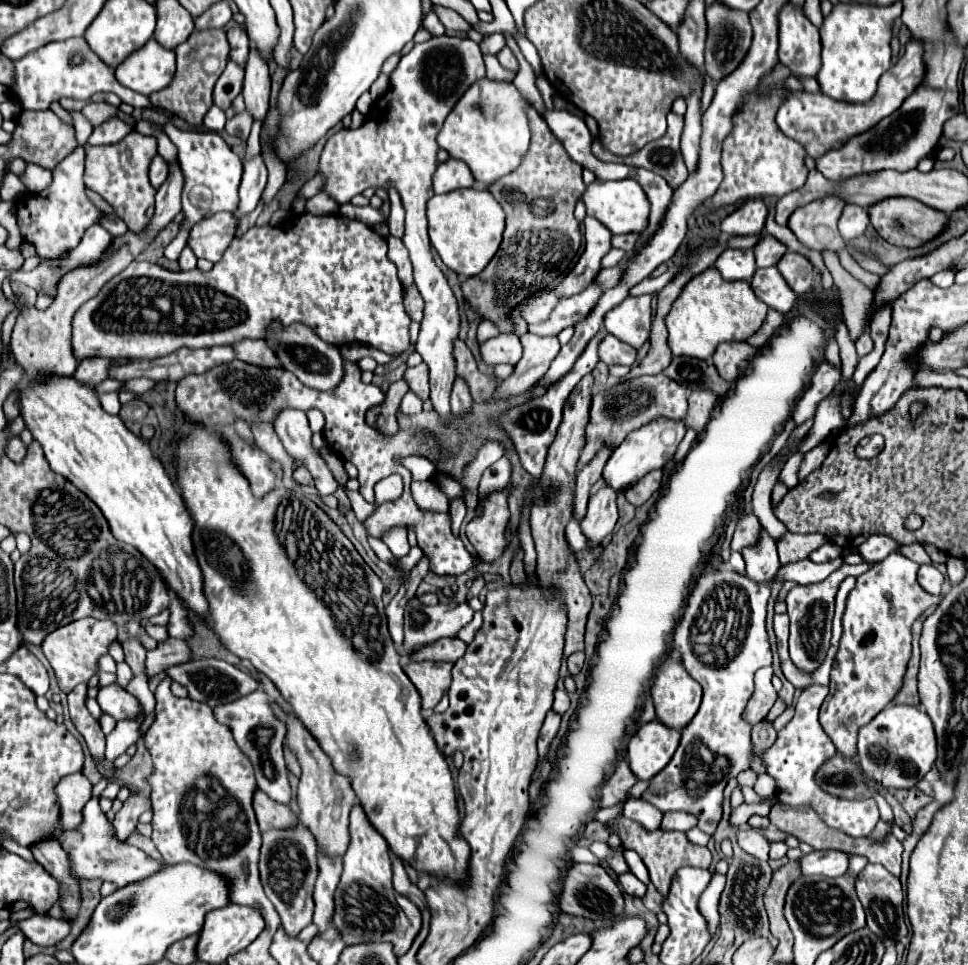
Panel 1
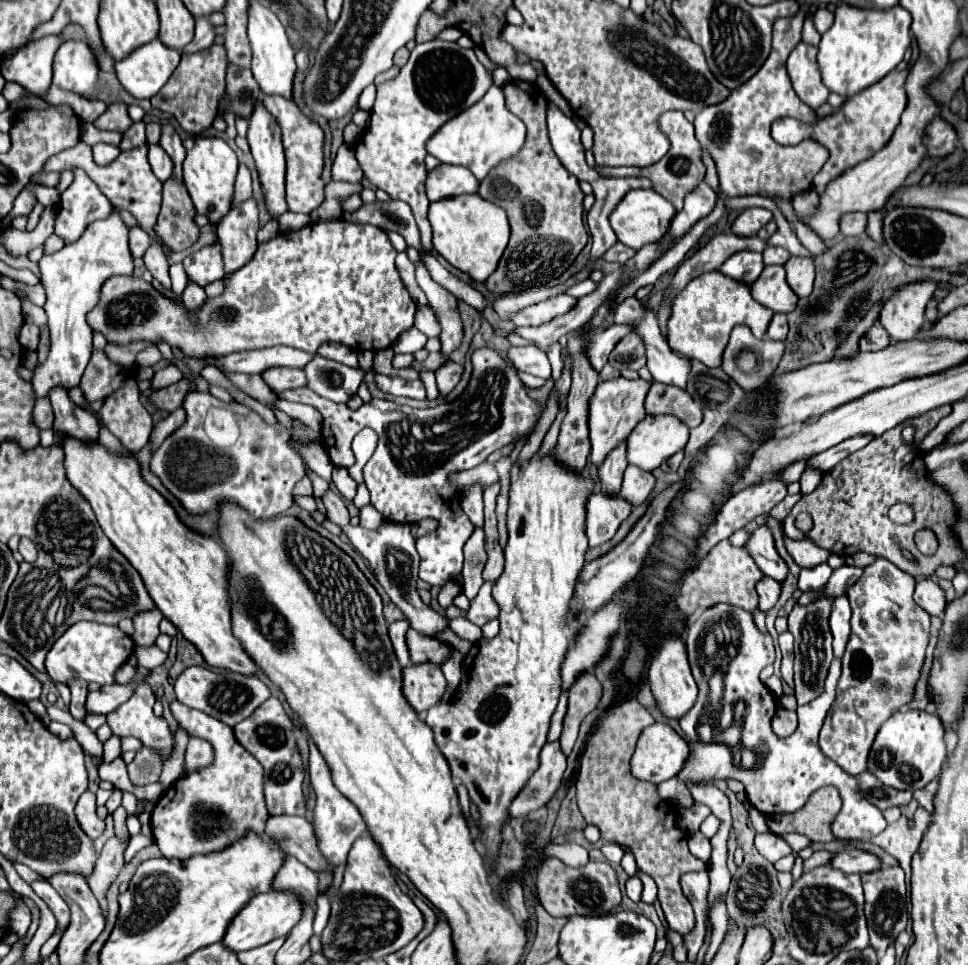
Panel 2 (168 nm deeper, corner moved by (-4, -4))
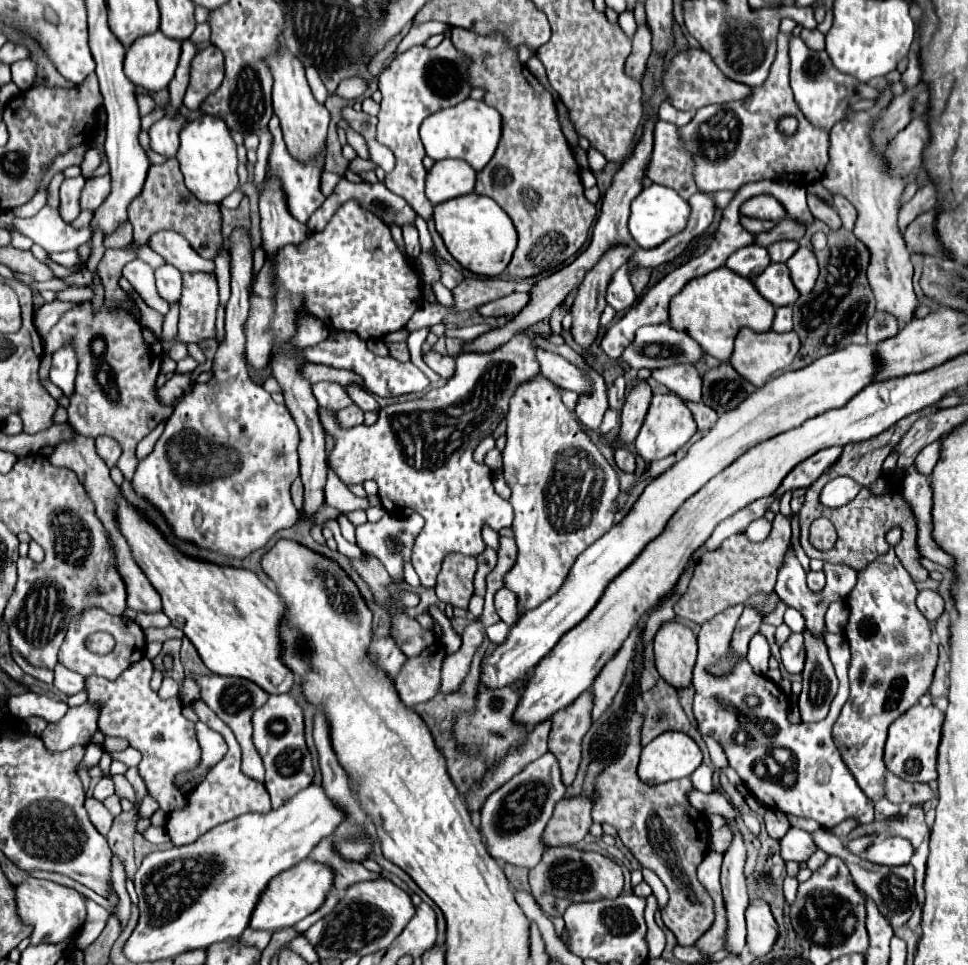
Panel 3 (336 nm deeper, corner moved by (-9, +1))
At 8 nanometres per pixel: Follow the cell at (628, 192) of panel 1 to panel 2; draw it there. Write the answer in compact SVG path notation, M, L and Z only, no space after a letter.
M630 190L612 210L610 224L612 224L612 230L616 232L616 236L622 244L626 244L634 250L640 250L644 244L656 242L656 238L660 238L668 230L668 224L670 224L674 214L676 214L676 210L658 192L654 192L654 190Z

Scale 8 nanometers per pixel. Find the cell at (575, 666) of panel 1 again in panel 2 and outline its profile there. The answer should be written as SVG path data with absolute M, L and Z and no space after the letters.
M582 672L572 684L572 688L568 690L568 712L566 712L564 730L560 736L560 746L564 754L570 754L578 738L578 728L582 720L596 708L600 696L602 696L602 686L592 672Z

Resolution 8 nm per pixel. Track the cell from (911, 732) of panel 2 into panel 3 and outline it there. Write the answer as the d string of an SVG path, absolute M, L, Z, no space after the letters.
M913 705L889 727L885 745L885 765L891 773L911 783L929 783L937 779L937 745L941 741L943 713L935 705Z

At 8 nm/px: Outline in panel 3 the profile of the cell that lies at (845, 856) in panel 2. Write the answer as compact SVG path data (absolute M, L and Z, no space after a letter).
M877 837L867 849L867 861L879 865L907 865L913 853L913 845L903 837Z

